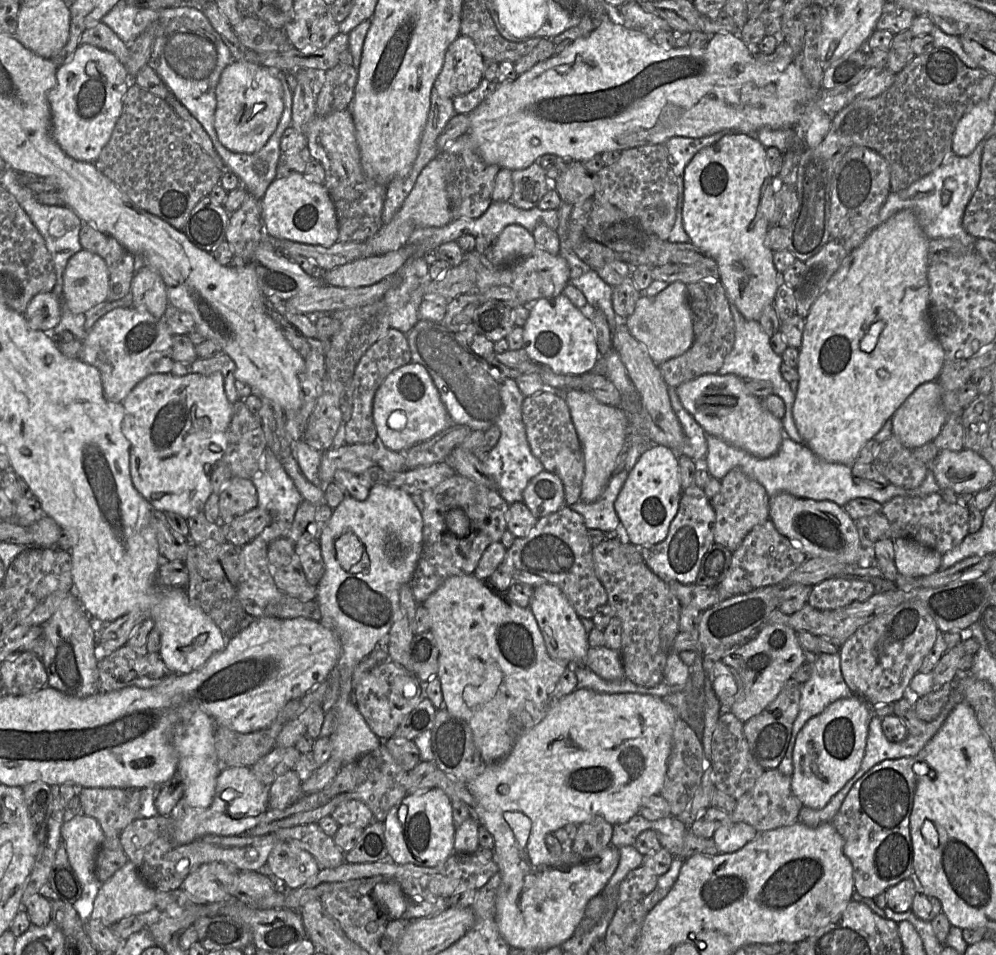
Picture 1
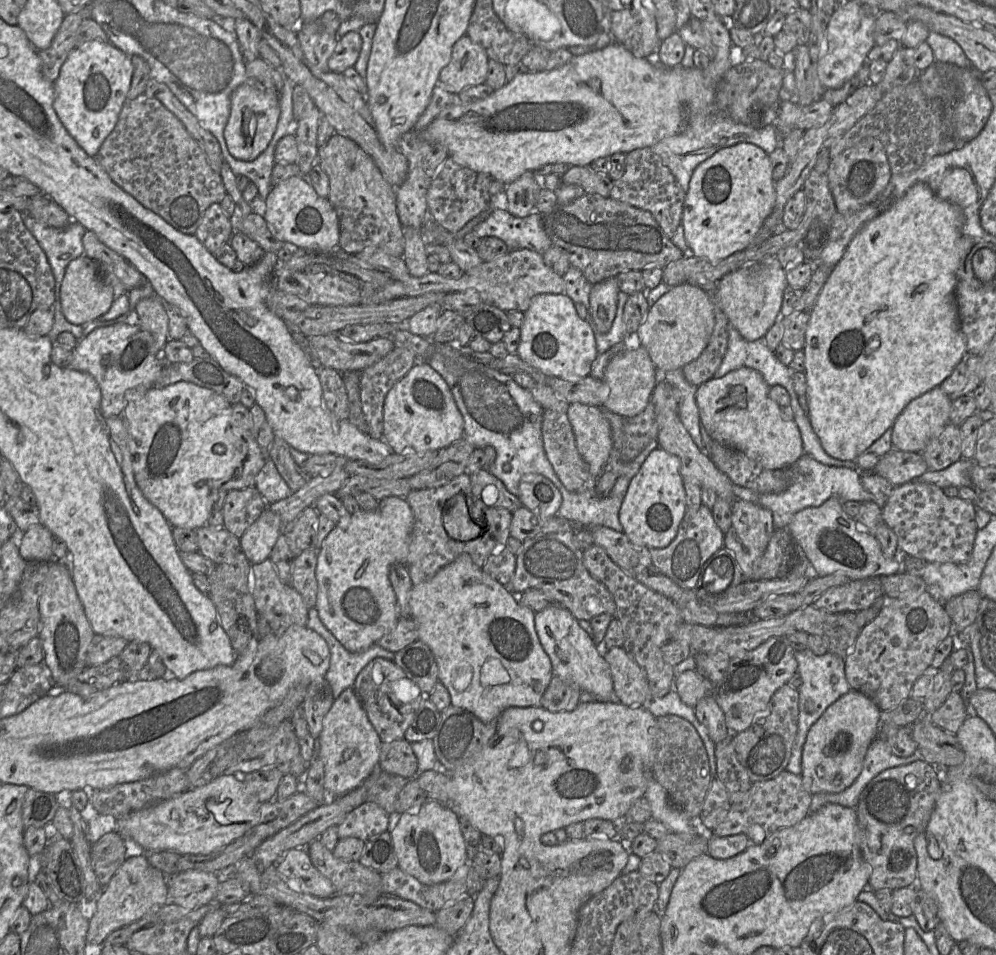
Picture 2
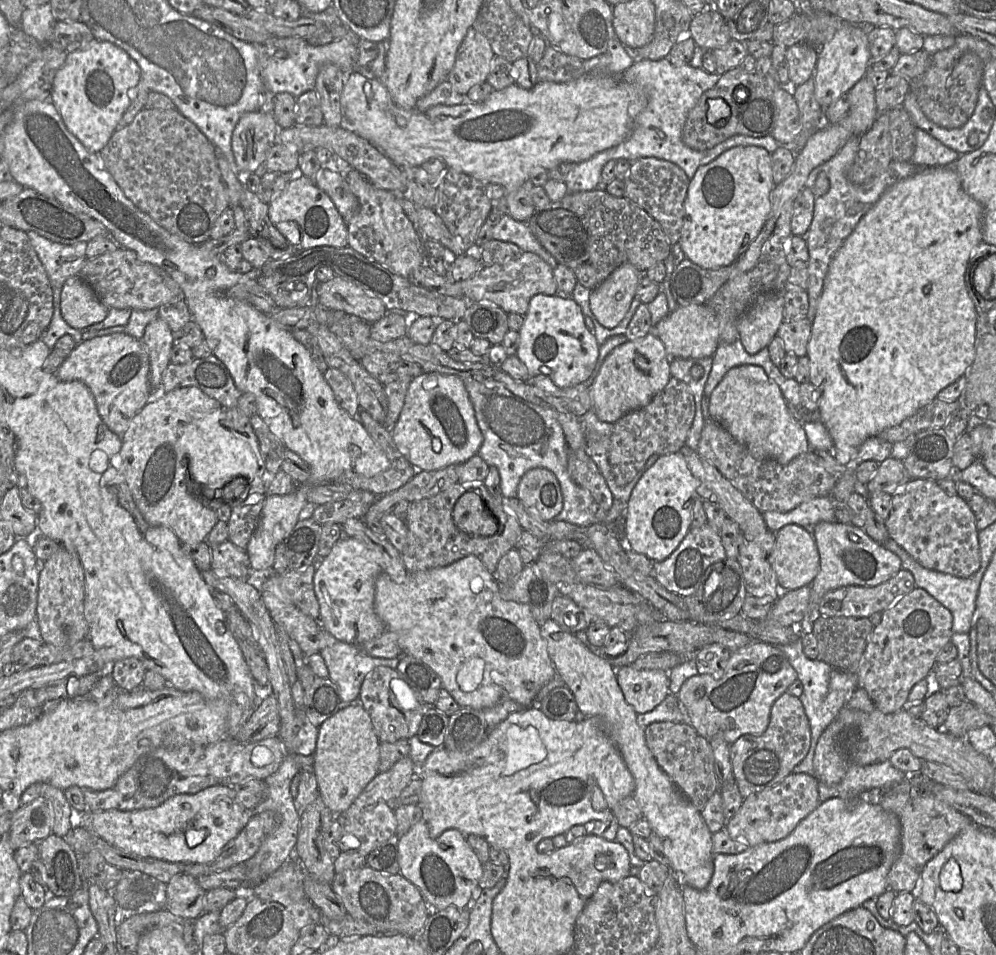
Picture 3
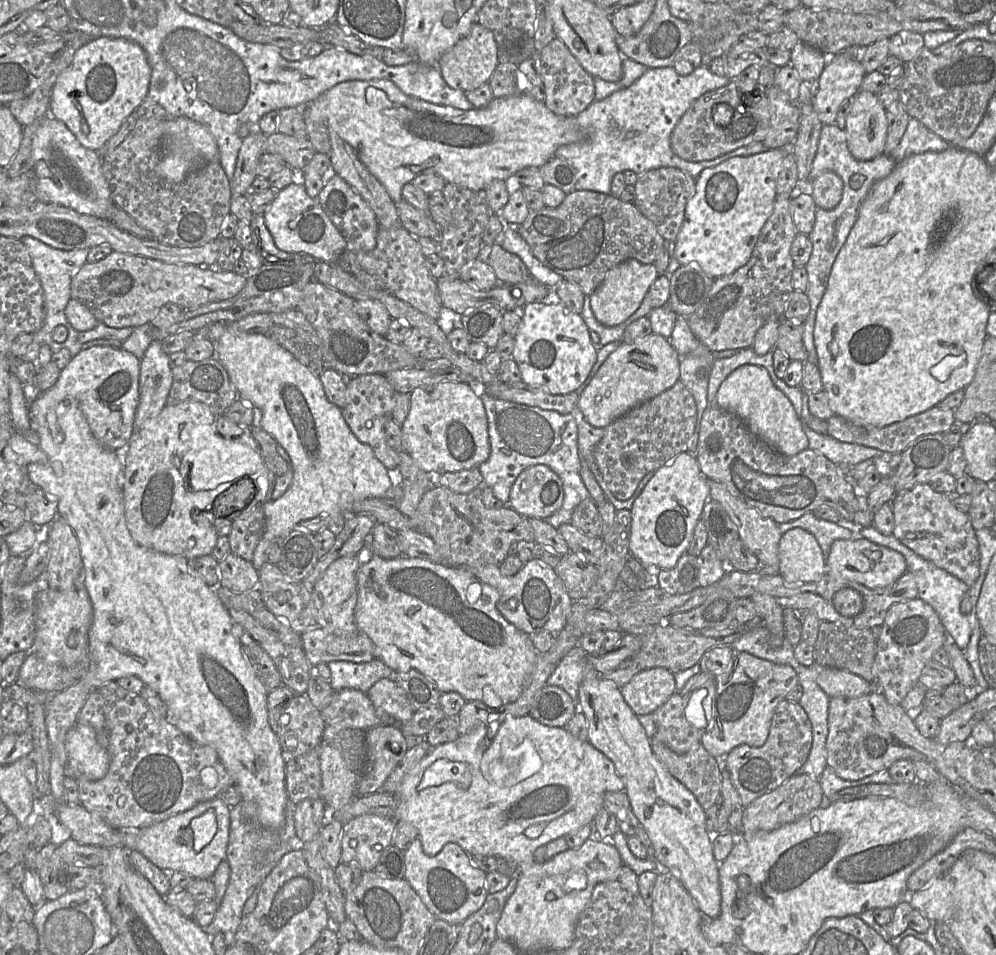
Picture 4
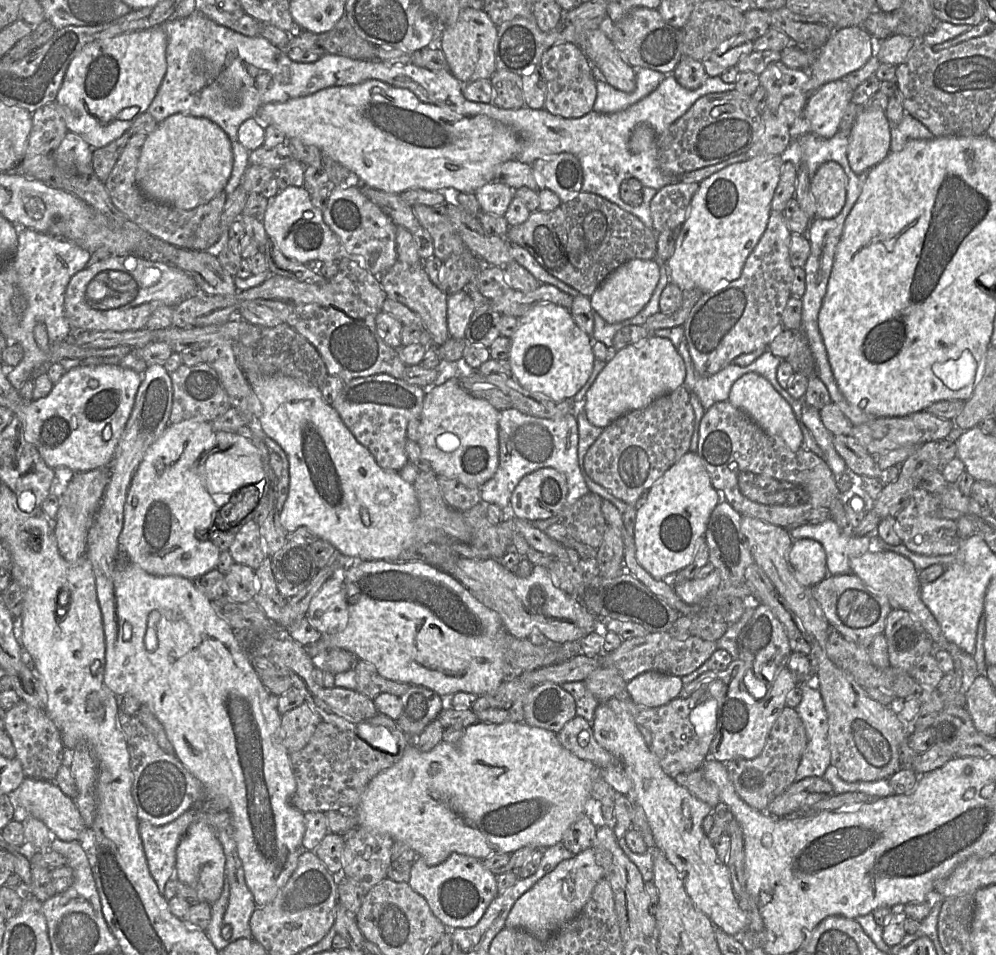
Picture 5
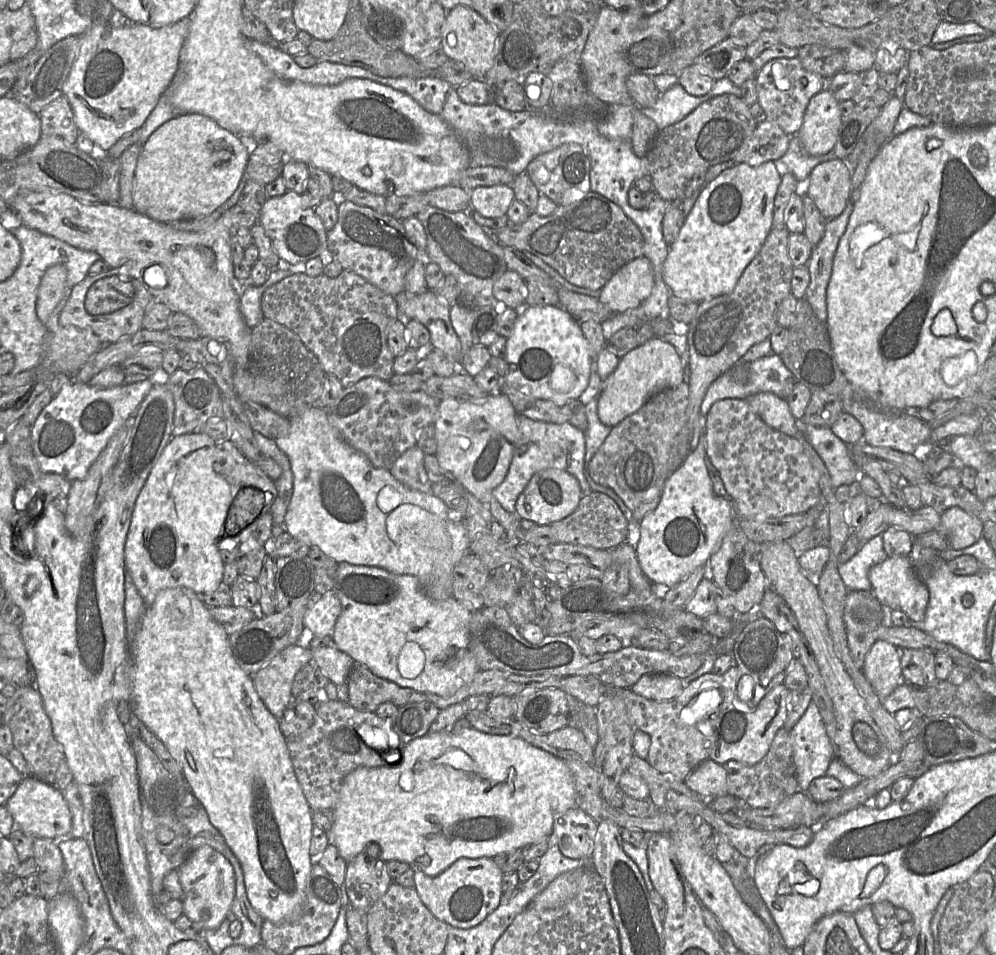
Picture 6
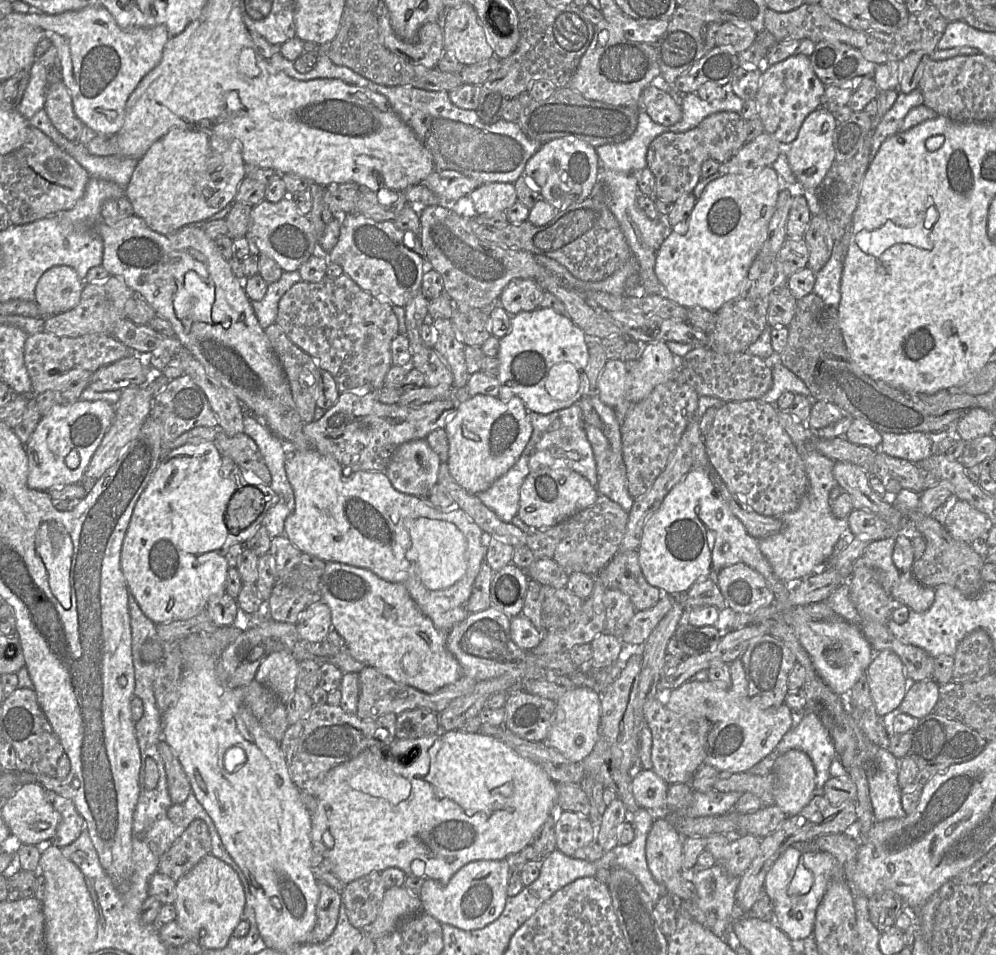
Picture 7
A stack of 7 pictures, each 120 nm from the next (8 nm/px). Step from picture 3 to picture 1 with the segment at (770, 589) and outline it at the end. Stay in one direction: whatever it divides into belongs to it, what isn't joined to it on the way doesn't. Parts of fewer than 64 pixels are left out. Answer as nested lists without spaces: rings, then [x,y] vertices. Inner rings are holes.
[[[737,468],[730,470],[720,480],[720,485],[718,503],[713,506],[716,517],[714,541],[734,552],[756,525],[769,519],[770,497],[760,483],[751,479]]]

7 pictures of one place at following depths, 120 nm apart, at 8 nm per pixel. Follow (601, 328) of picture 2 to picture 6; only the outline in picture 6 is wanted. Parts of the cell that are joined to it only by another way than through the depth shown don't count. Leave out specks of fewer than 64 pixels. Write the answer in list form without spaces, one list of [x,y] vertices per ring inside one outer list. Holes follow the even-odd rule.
[[[638,257],[622,266],[600,290],[598,300],[613,313],[637,308],[651,294],[654,269],[651,261]]]

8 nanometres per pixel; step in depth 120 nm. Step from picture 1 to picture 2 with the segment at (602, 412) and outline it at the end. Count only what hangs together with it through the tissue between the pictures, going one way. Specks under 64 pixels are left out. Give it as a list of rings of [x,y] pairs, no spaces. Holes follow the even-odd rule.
[[[578,402],[570,403],[566,412],[576,446],[590,473],[599,477],[606,468],[612,448],[611,427],[600,408]]]

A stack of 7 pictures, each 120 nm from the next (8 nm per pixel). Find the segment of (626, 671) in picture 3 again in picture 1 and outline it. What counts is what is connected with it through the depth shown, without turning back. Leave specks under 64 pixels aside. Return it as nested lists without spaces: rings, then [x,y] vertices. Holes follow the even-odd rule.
[[[607,646],[590,647],[584,665],[604,680],[617,681],[625,678],[619,650]]]

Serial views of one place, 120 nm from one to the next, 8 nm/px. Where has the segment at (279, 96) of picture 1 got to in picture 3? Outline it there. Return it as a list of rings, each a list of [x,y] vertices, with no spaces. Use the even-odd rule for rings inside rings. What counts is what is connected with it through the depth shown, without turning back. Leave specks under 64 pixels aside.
[[[261,110],[244,113],[232,134],[231,145],[239,170],[255,173],[259,167],[264,167],[268,150],[276,142],[277,123],[273,113]]]

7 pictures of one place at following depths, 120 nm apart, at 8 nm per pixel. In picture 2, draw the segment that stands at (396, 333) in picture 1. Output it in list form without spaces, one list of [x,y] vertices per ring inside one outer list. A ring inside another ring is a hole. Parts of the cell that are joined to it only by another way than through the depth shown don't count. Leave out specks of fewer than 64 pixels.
[[[395,346],[385,357],[360,372],[362,411],[369,426],[368,435],[383,438],[383,407],[387,393],[415,365],[415,355]]]

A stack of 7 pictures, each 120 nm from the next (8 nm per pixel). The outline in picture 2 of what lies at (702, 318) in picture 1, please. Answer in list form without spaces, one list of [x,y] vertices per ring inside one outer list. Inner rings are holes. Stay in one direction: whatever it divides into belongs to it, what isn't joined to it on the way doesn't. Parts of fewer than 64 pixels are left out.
[[[709,292],[708,294],[714,304],[715,325],[713,332],[700,356],[681,369],[685,379],[697,387],[713,379],[715,372],[722,363],[728,346],[728,318],[716,302],[716,293]]]

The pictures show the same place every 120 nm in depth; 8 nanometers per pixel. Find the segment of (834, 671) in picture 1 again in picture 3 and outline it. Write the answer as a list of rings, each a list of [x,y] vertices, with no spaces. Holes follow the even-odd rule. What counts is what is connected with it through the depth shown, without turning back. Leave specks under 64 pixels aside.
[[[800,640],[778,647],[785,654],[789,663],[797,672],[798,679],[803,684],[803,693],[800,696],[800,700],[809,719],[811,728],[811,746],[809,752],[803,761],[794,768],[793,773],[814,775],[813,760],[818,740],[824,730],[837,717],[839,711],[844,707],[849,695],[847,692],[842,690],[833,690],[830,688],[830,675],[834,668],[819,659],[809,659],[803,652]]]

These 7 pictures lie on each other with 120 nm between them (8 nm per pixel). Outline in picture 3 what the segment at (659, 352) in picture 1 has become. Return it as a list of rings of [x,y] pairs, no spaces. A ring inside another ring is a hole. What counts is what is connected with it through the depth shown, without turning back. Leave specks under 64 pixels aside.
[[[707,304],[680,306],[662,319],[656,326],[651,325],[651,334],[664,344],[667,354],[672,358],[700,359],[713,357],[719,345],[719,322]]]

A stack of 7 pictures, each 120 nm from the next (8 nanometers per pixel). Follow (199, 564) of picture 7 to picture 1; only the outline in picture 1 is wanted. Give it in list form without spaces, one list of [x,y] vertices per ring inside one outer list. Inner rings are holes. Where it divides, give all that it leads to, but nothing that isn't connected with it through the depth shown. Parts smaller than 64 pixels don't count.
[[[220,372],[210,375],[149,375],[129,392],[122,405],[124,417],[121,429],[130,445],[133,486],[151,507],[161,512],[173,512],[187,520],[203,511],[203,506],[212,493],[211,473],[220,460],[229,466],[232,477],[251,479],[259,469],[260,458],[267,447],[261,421],[251,414],[243,400],[239,399],[233,404],[228,401]],[[211,444],[218,445],[222,451],[211,451]]]

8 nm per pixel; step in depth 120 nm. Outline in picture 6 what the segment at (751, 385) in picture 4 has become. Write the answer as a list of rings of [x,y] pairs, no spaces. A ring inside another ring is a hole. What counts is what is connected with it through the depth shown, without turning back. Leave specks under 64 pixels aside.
[[[762,392],[745,399],[751,409],[770,428],[790,437],[798,438],[798,428],[787,400],[771,392]]]

